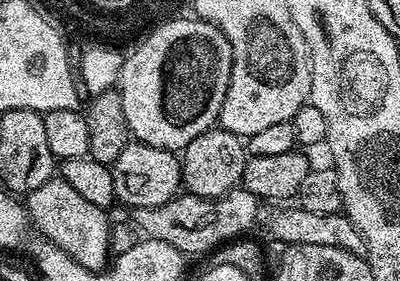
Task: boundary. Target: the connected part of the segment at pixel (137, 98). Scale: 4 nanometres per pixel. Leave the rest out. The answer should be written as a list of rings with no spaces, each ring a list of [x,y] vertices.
[[[172,16],[153,26],[135,43],[134,49],[136,51],[122,61],[121,80],[118,85],[122,96],[122,112],[126,112],[128,133],[135,141],[145,142],[154,148],[183,151],[184,146],[194,140],[194,136],[217,125],[232,71],[230,40],[226,40],[224,33],[212,22],[195,16]]]

